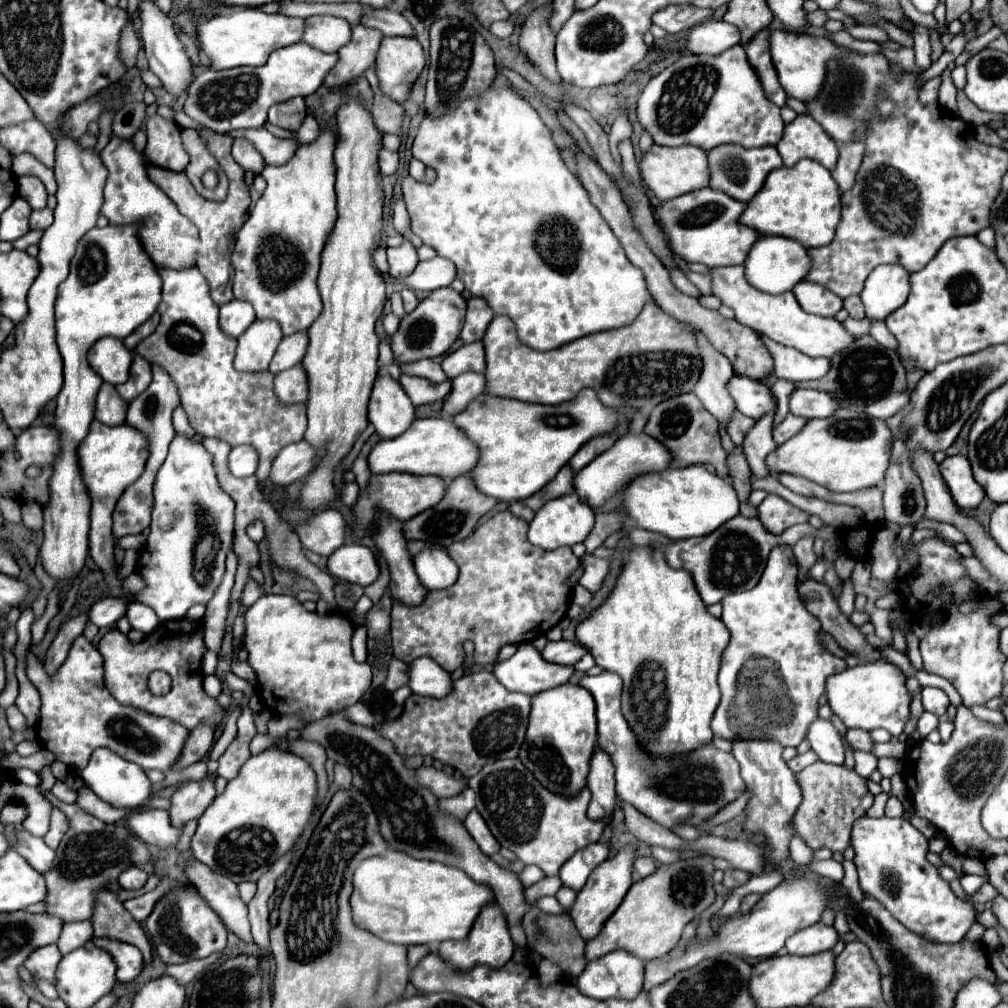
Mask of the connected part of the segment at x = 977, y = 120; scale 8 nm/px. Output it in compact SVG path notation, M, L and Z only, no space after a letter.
M963 92L963 96L958 96L958 114L965 121L975 125L988 124L992 120L1002 120L1003 116L980 110L973 104Z

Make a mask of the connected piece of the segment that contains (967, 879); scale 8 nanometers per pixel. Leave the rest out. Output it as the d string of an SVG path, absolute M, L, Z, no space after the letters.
M987 874L985 876L963 876L961 878L961 886L963 886L963 890L967 892L967 894L975 894L983 884L987 882Z

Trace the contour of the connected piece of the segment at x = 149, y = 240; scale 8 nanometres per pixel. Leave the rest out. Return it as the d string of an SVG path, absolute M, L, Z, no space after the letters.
M111 132L107 146L99 152L99 158L109 172L105 182L105 202L101 208L101 214L109 220L109 224L139 224L139 242L161 268L179 270L195 266L195 226L177 210L173 200L149 180L145 156L135 150L133 142L117 138Z

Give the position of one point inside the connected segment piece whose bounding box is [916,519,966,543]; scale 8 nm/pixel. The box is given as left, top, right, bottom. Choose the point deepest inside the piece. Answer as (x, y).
(947, 532)

